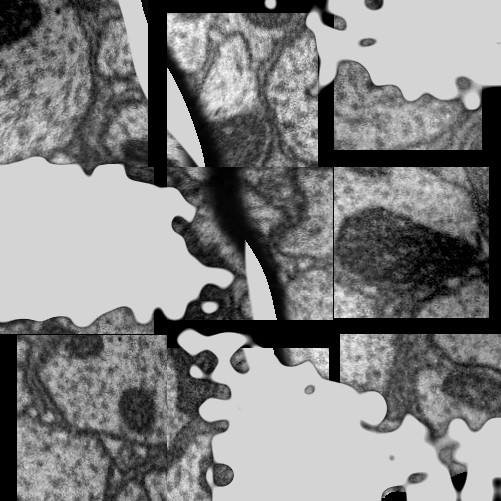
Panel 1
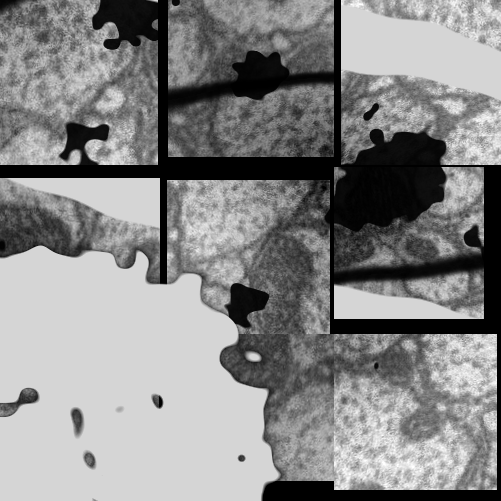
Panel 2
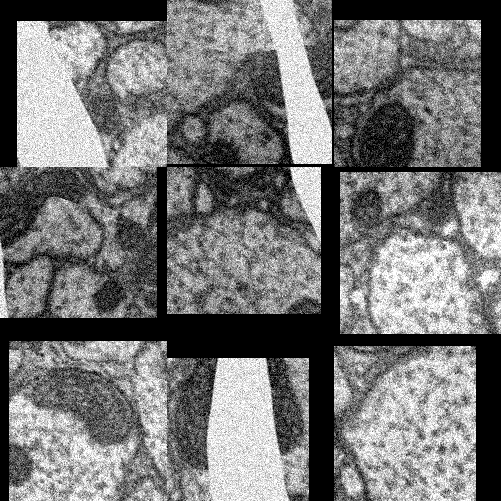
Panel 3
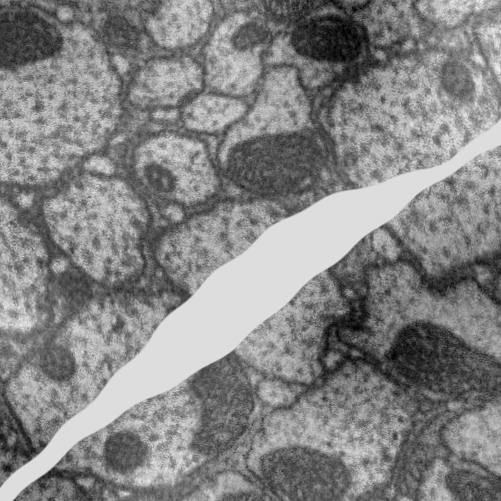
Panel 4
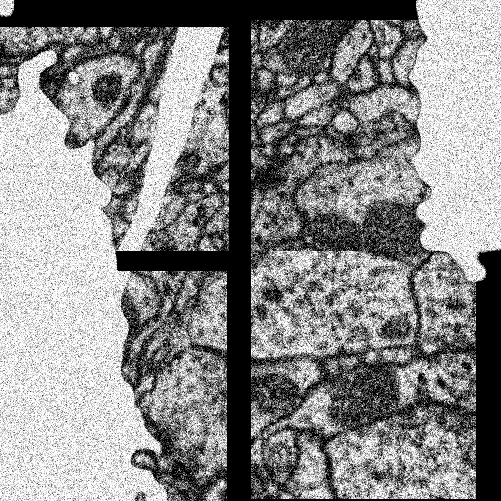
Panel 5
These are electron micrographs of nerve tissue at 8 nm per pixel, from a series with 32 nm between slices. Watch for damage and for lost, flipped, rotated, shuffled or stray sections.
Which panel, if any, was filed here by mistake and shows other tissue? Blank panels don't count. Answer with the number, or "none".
5

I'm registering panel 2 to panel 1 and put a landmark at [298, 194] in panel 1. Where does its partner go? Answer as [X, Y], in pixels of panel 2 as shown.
[141, 138]

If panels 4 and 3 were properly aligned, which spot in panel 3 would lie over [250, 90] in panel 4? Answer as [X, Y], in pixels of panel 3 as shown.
[67, 263]

